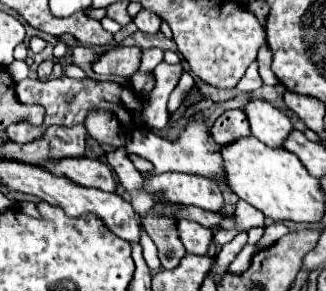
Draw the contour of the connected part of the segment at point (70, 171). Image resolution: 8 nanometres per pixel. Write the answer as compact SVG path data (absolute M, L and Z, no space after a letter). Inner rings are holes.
M67 157L67 159L59 159L59 161L41 163L41 167L45 171L49 171L51 175L65 177L81 187L93 187L93 189L101 189L101 191L115 191L115 187L117 187L117 181L113 179L111 169L97 159Z

